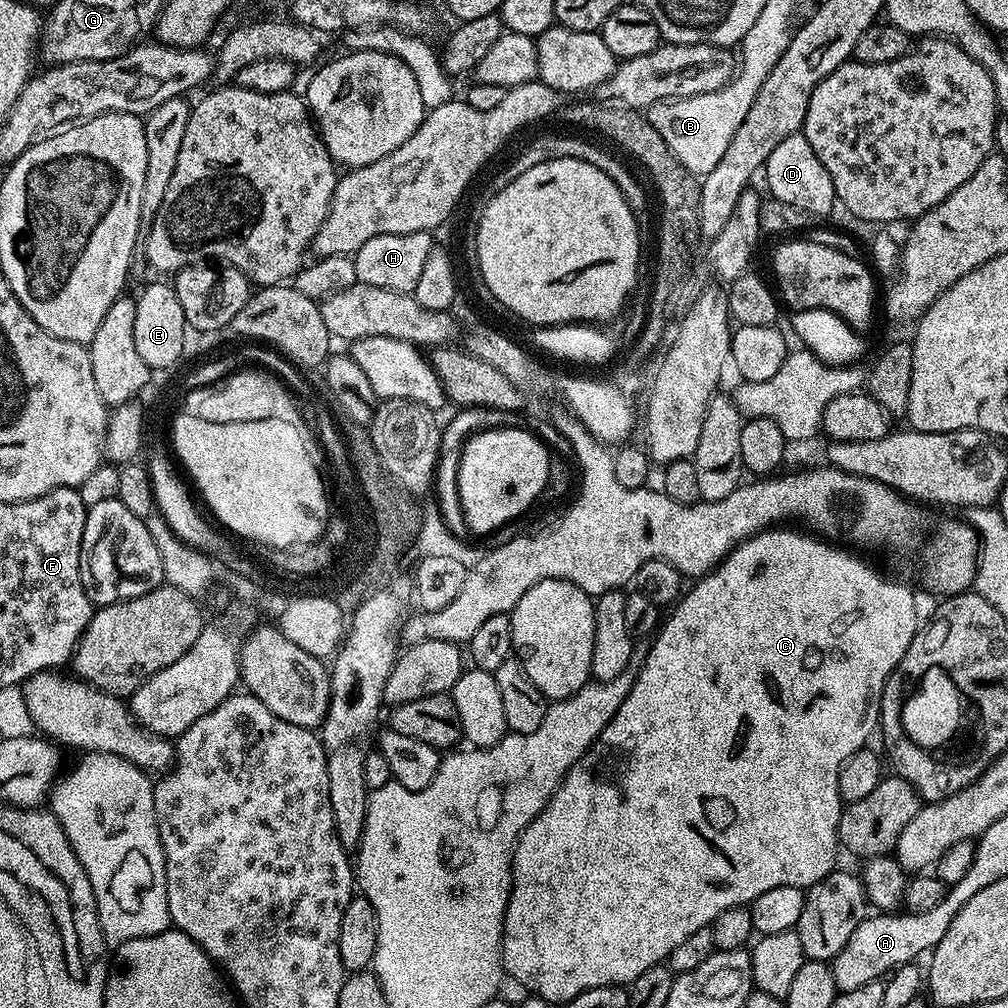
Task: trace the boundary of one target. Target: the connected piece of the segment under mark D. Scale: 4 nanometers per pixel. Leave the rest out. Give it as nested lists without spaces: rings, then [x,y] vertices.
[[[803,131],[790,134],[790,138],[782,138],[770,158],[764,164],[762,177],[768,183],[767,195],[778,202],[787,202],[790,206],[799,206],[801,210],[810,210],[810,214],[827,218],[832,212],[832,207],[837,207],[834,182],[830,182],[830,173],[822,162],[818,162],[818,154],[806,142]]]

